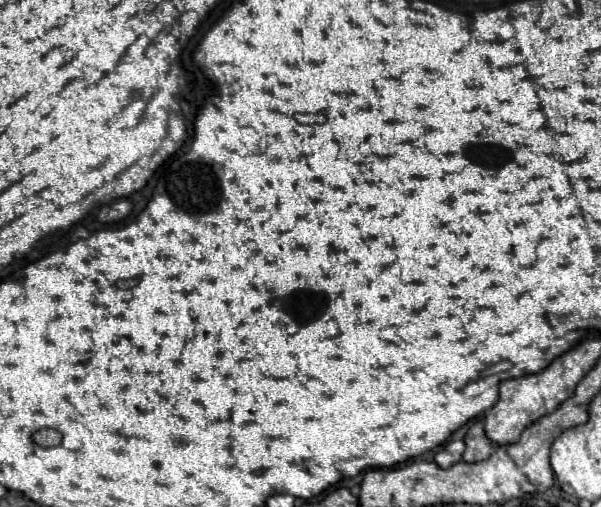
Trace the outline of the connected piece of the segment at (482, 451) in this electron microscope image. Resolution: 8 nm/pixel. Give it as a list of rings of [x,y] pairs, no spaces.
[[[474,422],[464,438],[466,442],[466,452],[464,460],[474,462],[474,460],[486,460],[494,452],[494,442],[486,436],[484,432],[484,422]]]

